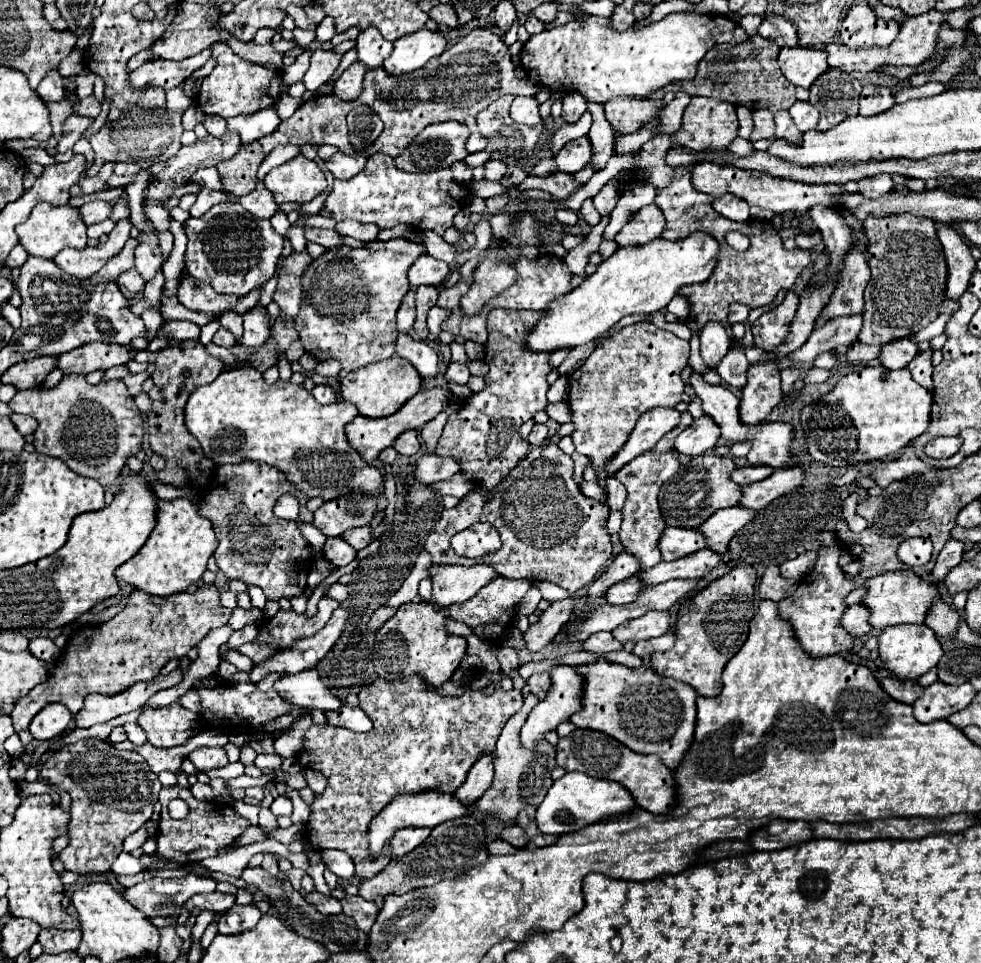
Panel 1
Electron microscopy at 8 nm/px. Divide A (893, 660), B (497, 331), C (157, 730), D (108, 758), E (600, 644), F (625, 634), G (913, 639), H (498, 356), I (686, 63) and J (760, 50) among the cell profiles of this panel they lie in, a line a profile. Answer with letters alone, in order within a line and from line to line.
A G
B H
C
D
E
F
I
J

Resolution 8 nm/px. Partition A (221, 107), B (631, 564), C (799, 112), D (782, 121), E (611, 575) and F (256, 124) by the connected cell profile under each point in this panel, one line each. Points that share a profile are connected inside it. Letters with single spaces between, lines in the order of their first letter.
A
B E
C
D
F

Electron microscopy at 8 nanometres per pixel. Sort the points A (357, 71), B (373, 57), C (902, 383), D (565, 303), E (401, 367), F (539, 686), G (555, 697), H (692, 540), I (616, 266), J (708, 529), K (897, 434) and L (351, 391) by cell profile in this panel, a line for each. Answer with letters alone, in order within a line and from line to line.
A
B
C K
D I
E L
F
G
H
J

